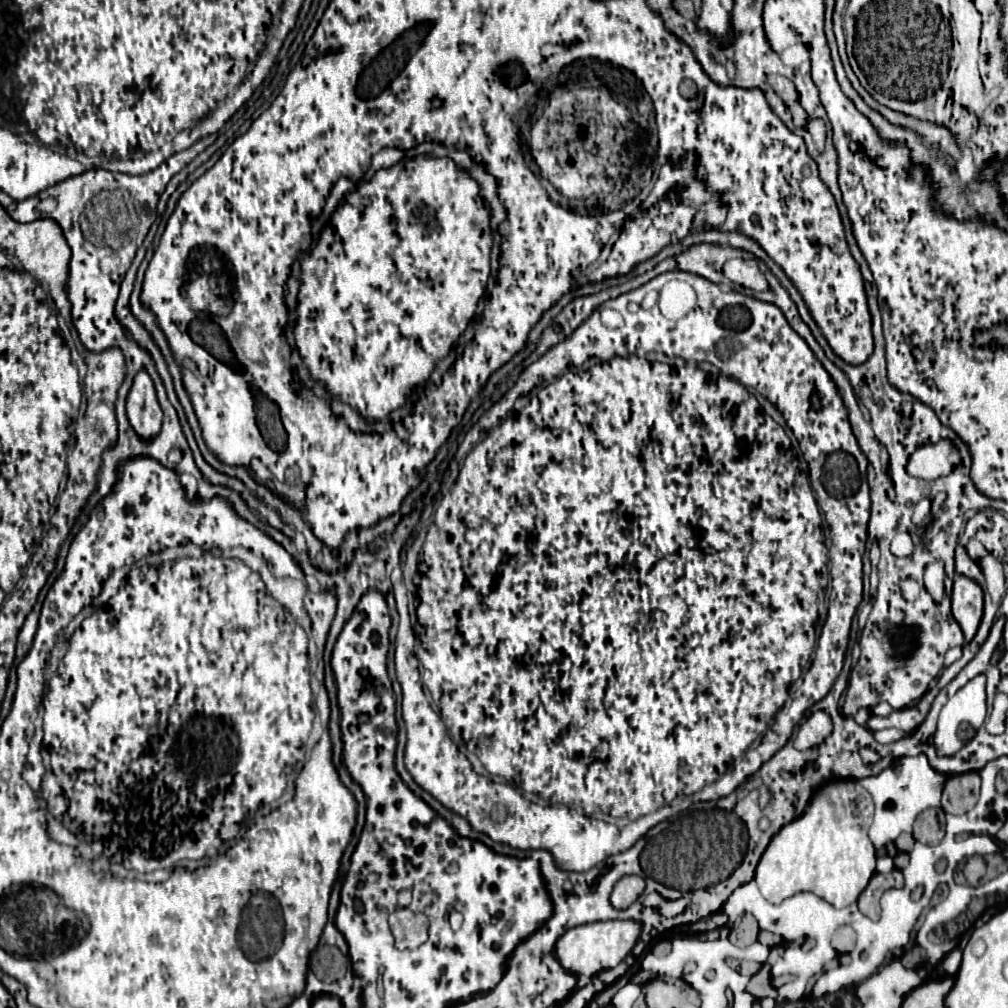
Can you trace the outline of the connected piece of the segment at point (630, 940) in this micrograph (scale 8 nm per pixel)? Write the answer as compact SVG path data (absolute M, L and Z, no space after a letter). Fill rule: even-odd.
M606 920L606 922L592 922L582 924L572 930L568 930L558 942L556 942L556 956L560 964L578 976L594 976L602 970L614 968L620 964L628 952L634 948L638 936L640 936L640 922L636 920Z

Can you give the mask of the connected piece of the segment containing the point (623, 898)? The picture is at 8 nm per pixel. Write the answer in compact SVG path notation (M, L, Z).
M624 876L616 882L610 902L614 908L628 908L632 902L638 900L638 896L644 892L646 882L640 876Z

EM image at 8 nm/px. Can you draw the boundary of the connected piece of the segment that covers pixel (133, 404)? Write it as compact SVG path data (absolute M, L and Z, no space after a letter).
M140 370L134 376L134 384L126 398L126 416L142 438L152 438L160 430L162 410L156 398L154 382L146 370Z

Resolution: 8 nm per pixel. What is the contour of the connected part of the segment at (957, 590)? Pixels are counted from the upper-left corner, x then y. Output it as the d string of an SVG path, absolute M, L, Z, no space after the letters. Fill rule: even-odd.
M956 576L952 592L952 616L960 624L966 642L970 642L980 626L984 612L984 596L978 582L966 576Z

